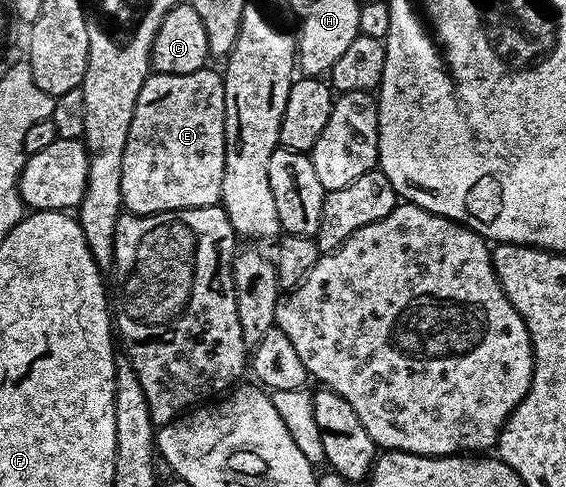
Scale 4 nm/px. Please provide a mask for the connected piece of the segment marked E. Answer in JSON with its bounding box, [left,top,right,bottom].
[120,67,224,217]

